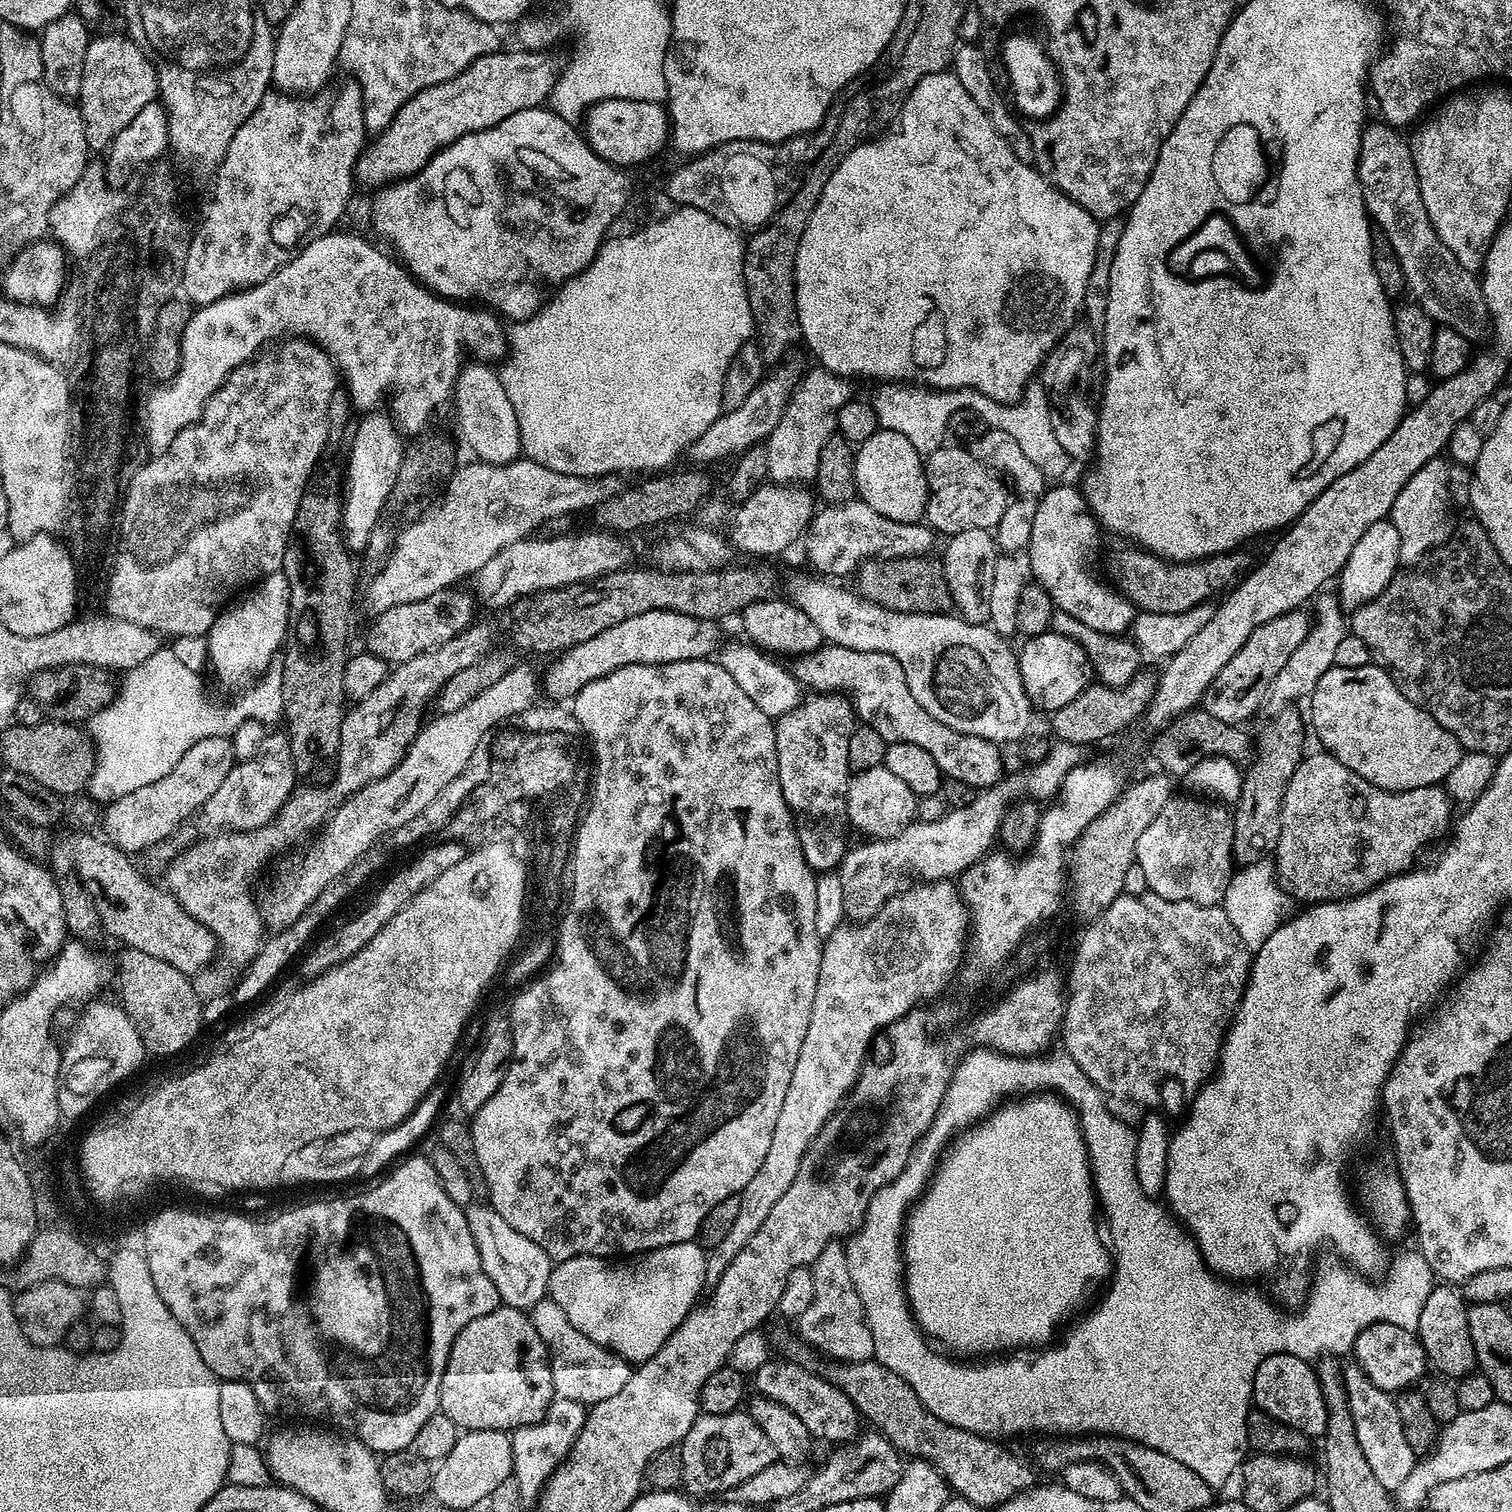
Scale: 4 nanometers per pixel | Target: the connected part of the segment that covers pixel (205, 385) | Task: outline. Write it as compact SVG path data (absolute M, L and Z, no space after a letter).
M333 230L327 236L319 236L289 264L253 288L241 288L218 298L218 302L210 302L193 311L179 342L180 365L175 365L170 378L163 381L161 388L149 394L148 405L144 408L144 432L148 435L148 448L152 456L161 456L170 442L182 434L182 430L200 419L206 402L223 386L235 368L256 359L262 350L271 345L268 344L271 340L279 341L289 333L293 337L307 338L319 344L332 357L343 383L344 380L348 383L353 406L361 408L361 413L371 413L375 409L372 407L392 388L393 410L390 410L390 415L396 427L408 438L419 437L419 432L431 422L432 415L447 400L449 403L453 399L456 379L466 360L464 344L472 348L477 361L500 362L505 359L508 351L506 328L500 325L501 317L495 311L484 306L449 302L429 292L387 251L379 252L362 237L340 231Z

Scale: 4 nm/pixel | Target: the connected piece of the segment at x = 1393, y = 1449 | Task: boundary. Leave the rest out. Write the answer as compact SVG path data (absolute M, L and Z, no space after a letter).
M1351 1367L1343 1369L1344 1389L1348 1395L1350 1414L1354 1418L1354 1434L1358 1434L1358 1446L1362 1446L1362 1454L1370 1470L1374 1470L1374 1478L1378 1478L1384 1488L1395 1490L1404 1481L1406 1474L1410 1474L1418 1457L1406 1443L1406 1434L1402 1434L1402 1418L1398 1418L1395 1399L1374 1386L1374 1382L1370 1382L1370 1378L1359 1367Z

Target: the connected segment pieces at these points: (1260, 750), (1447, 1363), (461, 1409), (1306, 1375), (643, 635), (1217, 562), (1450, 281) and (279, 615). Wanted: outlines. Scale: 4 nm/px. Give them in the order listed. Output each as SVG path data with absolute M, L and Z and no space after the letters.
M1288 708L1284 710L1283 714L1275 717L1276 724L1280 728L1268 728L1261 734L1260 744L1258 740L1258 747L1254 752L1254 759L1243 769L1241 794L1234 803L1234 811L1231 813L1233 822L1232 858L1237 865L1245 866L1267 861L1275 853L1280 833L1282 798L1286 794L1286 786L1290 782L1294 770L1300 764L1302 753L1305 751L1304 724L1301 716L1294 711L1296 710Z
M1437 1286L1432 1289L1430 1298L1426 1298L1426 1302L1422 1305L1422 1315L1418 1317L1415 1335L1423 1346L1424 1353L1428 1355L1429 1365L1444 1375L1441 1377L1465 1378L1477 1371L1474 1342L1470 1338L1468 1304L1455 1287Z
M501 1306L462 1326L444 1367L439 1406L458 1429L508 1432L526 1427L544 1418L553 1399L548 1348L525 1309Z
M1288 1352L1266 1358L1254 1374L1252 1398L1259 1411L1277 1420L1279 1424L1290 1426L1309 1438L1323 1437L1328 1411L1322 1398L1316 1369L1309 1361L1292 1356Z
M650 610L646 614L634 614L610 630L602 630L594 638L586 638L573 648L559 653L556 660L542 676L542 692L552 700L575 697L590 682L631 664L669 664L683 660L707 660L715 657L722 648L721 625L715 620L703 620L686 614L674 614L666 610Z
M1132 546L1129 552L1116 556L1116 584L1121 596L1129 600L1141 612L1154 614L1178 614L1199 604L1207 604L1215 592L1229 591L1249 571L1248 556L1244 550L1223 552L1209 556L1207 560L1173 562L1161 560L1152 553Z
M1369 123L1360 134L1360 160L1358 162L1358 176L1362 186L1364 206L1368 209L1369 217L1375 227L1386 234L1390 246L1396 255L1396 261L1402 266L1404 283L1407 291L1412 292L1411 299L1419 304L1420 308L1437 325L1458 330L1470 342L1477 342L1489 335L1490 321L1486 302L1482 298L1482 290L1477 273L1471 268L1463 268L1454 258L1454 254L1438 238L1434 226L1430 222L1430 214L1426 214L1426 206L1422 204L1422 190L1418 186L1418 174L1412 157L1412 145L1407 139L1399 136L1395 127L1387 123Z
M283 571L265 576L229 603L206 633L208 664L219 682L226 688L242 690L260 677L287 637L288 618L289 580Z

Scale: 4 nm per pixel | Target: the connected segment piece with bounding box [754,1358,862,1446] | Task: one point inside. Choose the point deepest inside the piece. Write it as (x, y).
(823, 1408)

